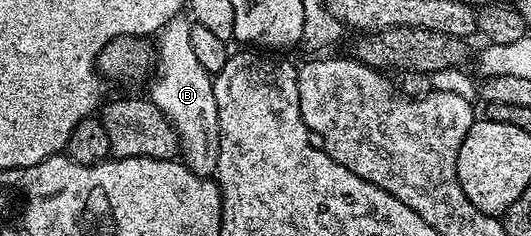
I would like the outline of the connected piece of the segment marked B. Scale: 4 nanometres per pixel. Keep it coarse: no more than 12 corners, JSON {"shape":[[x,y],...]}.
{"shape":[[191,23],[158,31],[148,97],[176,128],[181,161],[214,176],[214,80],[192,52]]}

